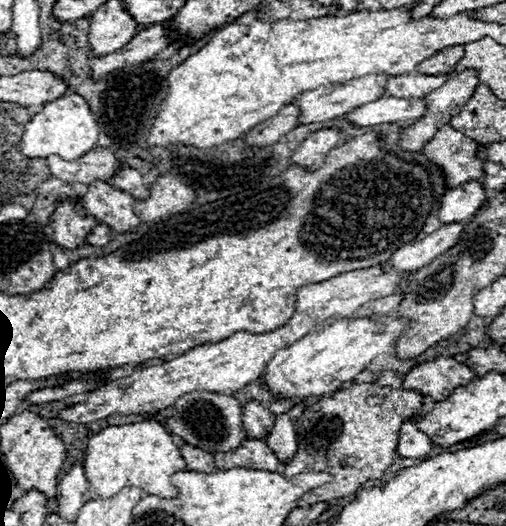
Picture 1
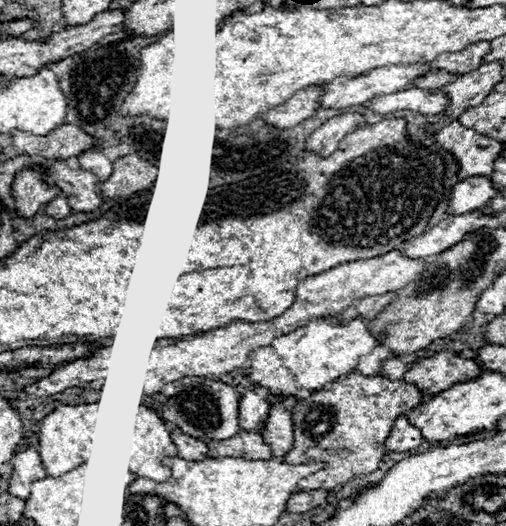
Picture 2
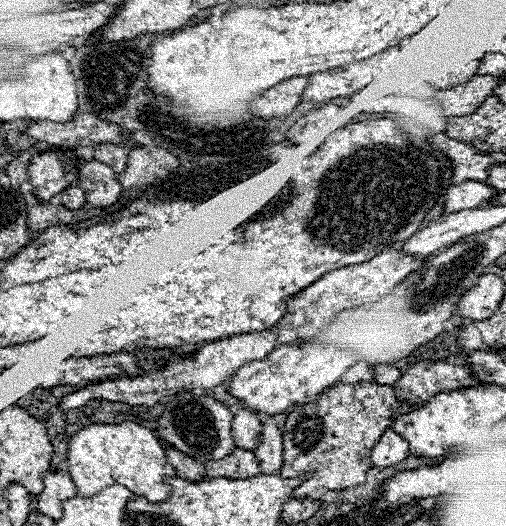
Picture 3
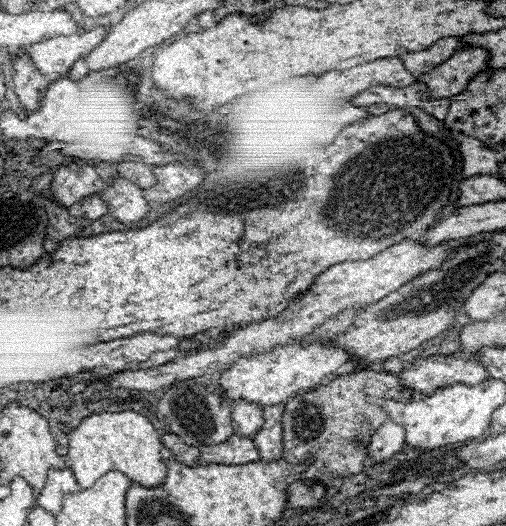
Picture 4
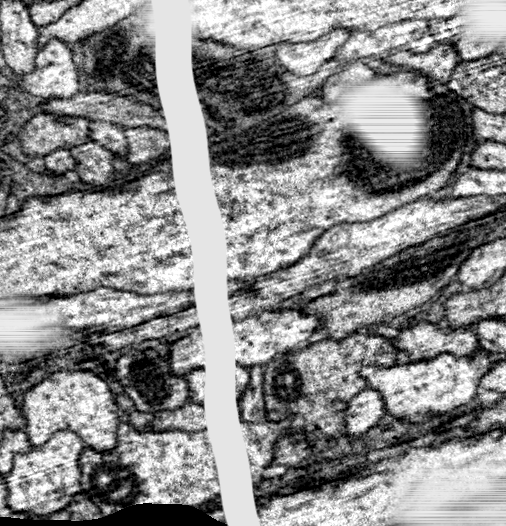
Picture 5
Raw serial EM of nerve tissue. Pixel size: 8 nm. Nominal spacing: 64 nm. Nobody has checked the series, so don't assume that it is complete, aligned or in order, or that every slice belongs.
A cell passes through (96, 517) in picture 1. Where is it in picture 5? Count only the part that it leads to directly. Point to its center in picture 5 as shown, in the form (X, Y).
(44, 481)

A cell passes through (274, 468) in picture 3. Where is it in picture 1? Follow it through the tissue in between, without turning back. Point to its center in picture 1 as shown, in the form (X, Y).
(283, 441)

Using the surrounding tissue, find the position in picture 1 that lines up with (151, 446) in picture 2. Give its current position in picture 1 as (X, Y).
(160, 465)

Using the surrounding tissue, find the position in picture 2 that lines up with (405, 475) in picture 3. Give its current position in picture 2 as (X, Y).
(413, 463)

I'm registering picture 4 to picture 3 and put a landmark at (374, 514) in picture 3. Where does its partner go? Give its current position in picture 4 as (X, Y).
(374, 500)

